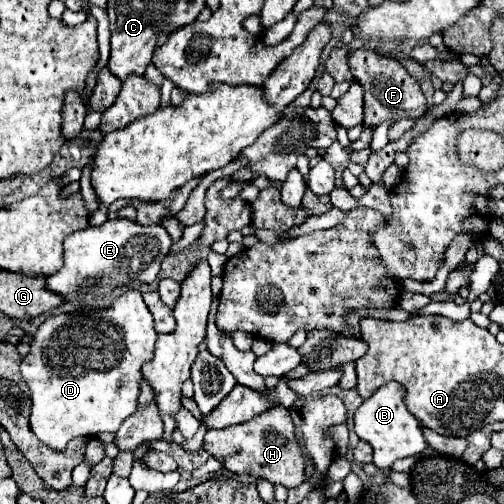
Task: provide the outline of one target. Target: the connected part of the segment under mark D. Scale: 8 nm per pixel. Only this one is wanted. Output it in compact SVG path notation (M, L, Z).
M126 288L112 300L108 308L56 314L46 318L30 342L30 352L22 358L20 374L28 382L32 412L30 428L52 450L64 450L68 442L80 436L92 436L102 432L116 432L120 424L136 410L140 392L140 368L152 358L156 330L152 314L148 312L142 292Z

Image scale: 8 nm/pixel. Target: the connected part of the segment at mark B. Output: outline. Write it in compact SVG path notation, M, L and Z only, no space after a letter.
M396 382L384 384L368 400L362 402L354 414L354 430L358 438L370 442L374 448L374 464L378 468L390 468L394 460L420 454L426 448L422 426L416 416L408 412L408 406L404 404L404 388Z

